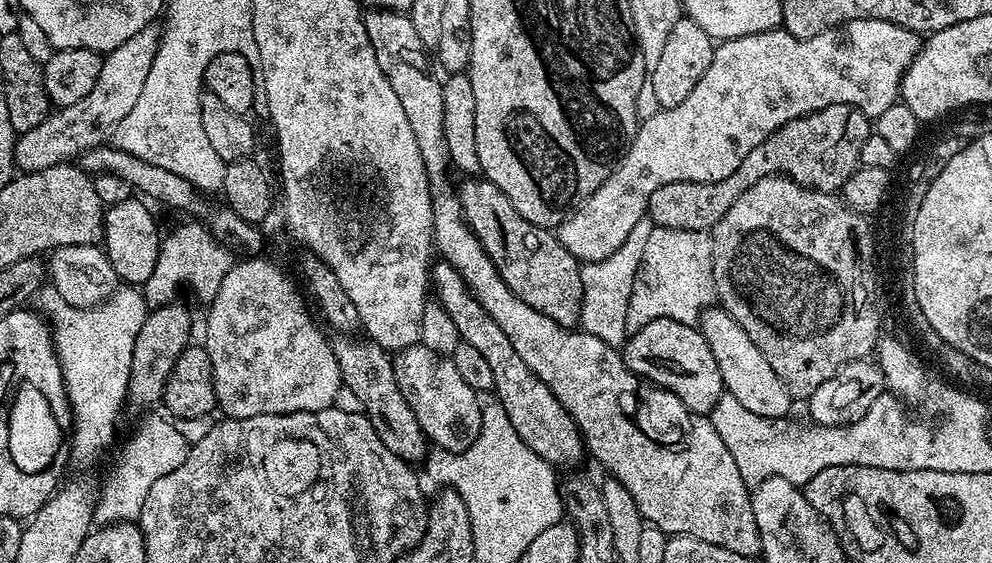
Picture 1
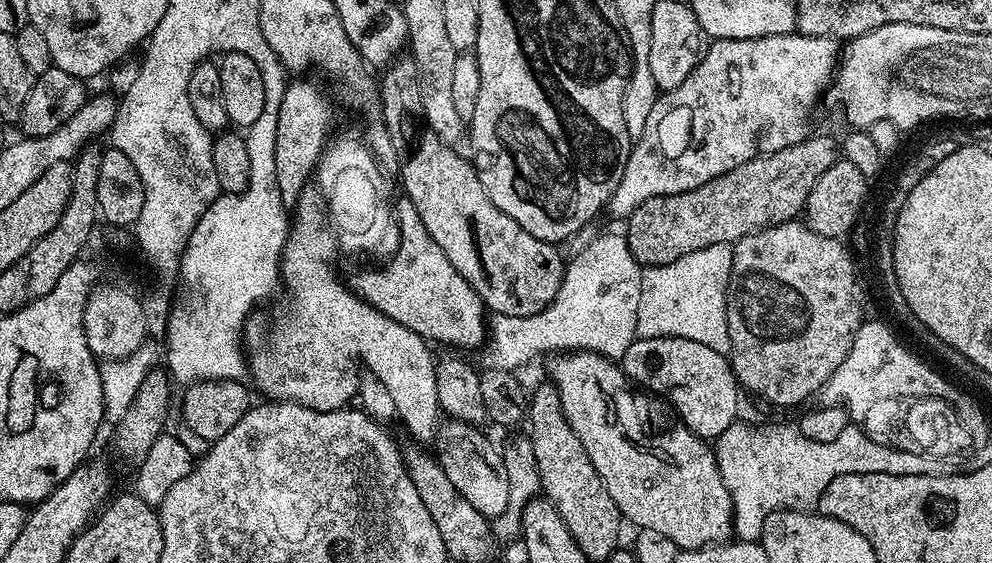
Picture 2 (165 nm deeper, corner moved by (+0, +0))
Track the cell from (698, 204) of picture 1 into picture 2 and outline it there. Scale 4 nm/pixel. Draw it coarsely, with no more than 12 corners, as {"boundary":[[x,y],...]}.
{"boundary":[[809,135],[627,216],[642,266],[803,213],[838,158]]}

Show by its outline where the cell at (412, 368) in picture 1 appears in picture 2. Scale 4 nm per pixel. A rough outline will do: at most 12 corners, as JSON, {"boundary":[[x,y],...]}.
{"boundary":[[462,420],[436,429],[454,490],[495,518],[508,508],[501,449]]}

